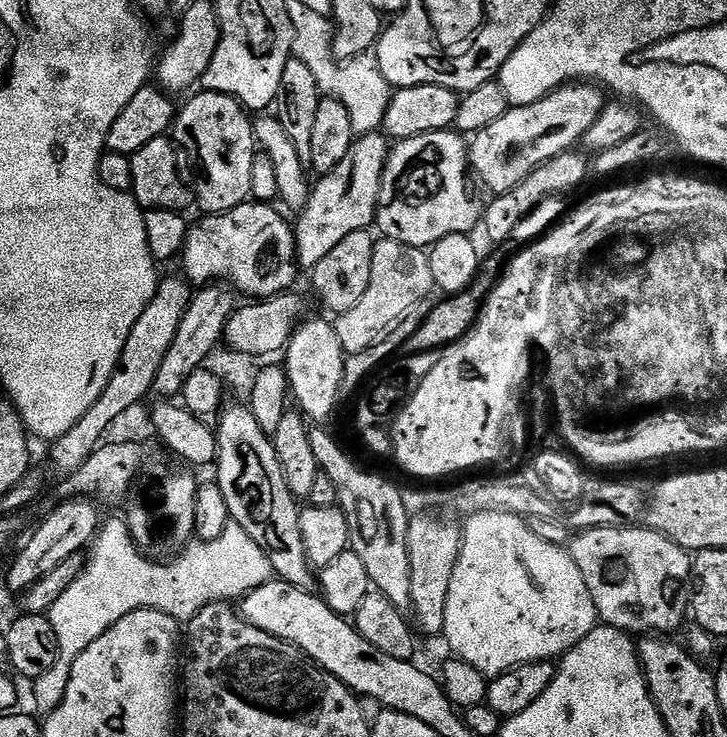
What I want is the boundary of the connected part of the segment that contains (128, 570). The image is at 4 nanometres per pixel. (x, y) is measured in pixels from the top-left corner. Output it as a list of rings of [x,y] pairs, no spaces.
[[[105,519],[90,545],[84,569],[78,578],[74,578],[70,590],[66,590],[66,594],[62,594],[62,598],[58,598],[46,613],[58,633],[60,657],[54,662],[50,674],[42,674],[42,678],[31,685],[37,710],[47,714],[60,705],[78,654],[82,654],[90,642],[102,638],[102,634],[106,634],[114,622],[126,618],[126,614],[139,608],[153,608],[162,610],[162,614],[170,614],[170,618],[187,622],[207,604],[239,601],[273,576],[264,548],[241,528],[230,526],[222,530],[222,538],[193,542],[179,556],[167,563],[157,563],[136,547],[128,535],[127,519]]]

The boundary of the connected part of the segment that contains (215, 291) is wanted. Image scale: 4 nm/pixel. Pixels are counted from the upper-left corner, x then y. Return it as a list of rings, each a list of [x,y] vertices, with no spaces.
[[[212,282],[193,291],[192,301],[186,306],[186,314],[182,314],[182,326],[178,326],[178,334],[174,334],[174,342],[170,342],[170,350],[166,350],[162,366],[158,366],[158,378],[154,378],[151,395],[156,396],[157,401],[168,402],[179,397],[183,393],[186,378],[190,378],[194,370],[209,363],[208,355],[216,347],[221,347],[228,319],[236,313],[236,299],[236,289],[223,282]]]

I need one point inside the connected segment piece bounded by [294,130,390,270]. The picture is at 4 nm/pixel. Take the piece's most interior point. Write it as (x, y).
(344, 201)

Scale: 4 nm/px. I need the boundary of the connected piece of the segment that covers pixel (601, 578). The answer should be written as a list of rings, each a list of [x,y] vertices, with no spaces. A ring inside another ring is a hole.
[[[647,526],[585,528],[571,537],[566,550],[582,570],[597,617],[607,627],[629,634],[672,634],[683,622],[690,608],[686,585],[693,557],[661,532]]]

